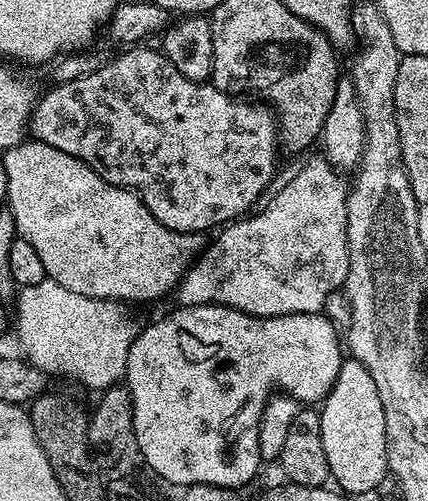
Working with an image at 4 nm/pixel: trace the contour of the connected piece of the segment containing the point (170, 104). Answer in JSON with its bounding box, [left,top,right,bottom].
[28,47,279,234]

